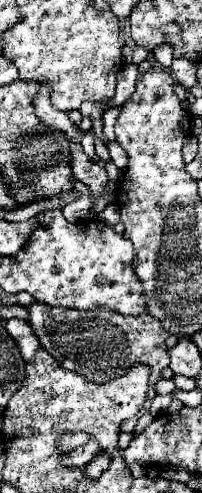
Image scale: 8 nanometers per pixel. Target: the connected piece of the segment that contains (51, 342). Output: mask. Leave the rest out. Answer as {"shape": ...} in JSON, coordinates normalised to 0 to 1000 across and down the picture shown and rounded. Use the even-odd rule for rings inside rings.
{"shape":[[[168,611],[139,627],[139,655],[168,671],[168,680],[198,688],[198,700],[337,753],[366,753],[406,761],[416,769],[475,773],[475,777],[535,777],[554,769],[554,757],[594,761],[634,753],[663,736],[792,736],[762,740],[733,775],[723,815],[693,836],[614,852],[594,860],[594,872],[658,878],[683,850],[738,836],[748,815],[772,803],[767,775],[797,765],[812,746],[812,720],[792,716],[812,704],[812,692],[832,675],[812,675],[802,659],[733,643],[733,639],[594,639],[574,631],[545,631],[525,623],[475,623],[455,631],[366,631],[366,627],[277,627],[257,619],[218,619],[208,611]]]}

